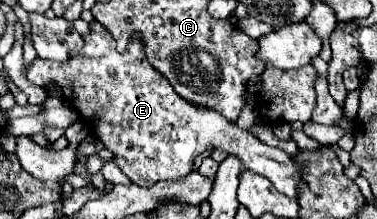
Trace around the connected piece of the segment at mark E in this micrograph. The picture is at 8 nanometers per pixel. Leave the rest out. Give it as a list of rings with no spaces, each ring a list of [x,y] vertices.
[[[93,22],[89,24],[89,34],[83,36],[83,50],[79,56],[73,56],[71,60],[59,64],[53,60],[35,58],[27,68],[27,80],[41,88],[53,88],[57,90],[63,100],[67,100],[83,118],[83,122],[93,130],[93,136],[113,154],[113,162],[121,168],[123,174],[127,174],[137,186],[153,186],[159,180],[177,180],[187,176],[193,170],[193,162],[199,154],[203,154],[209,148],[223,148],[225,152],[237,156],[245,170],[257,172],[273,182],[279,192],[289,196],[291,200],[299,198],[299,184],[301,184],[301,164],[283,152],[281,148],[267,146],[259,142],[253,134],[247,130],[241,130],[235,122],[225,120],[215,112],[213,108],[199,108],[197,104],[191,104],[189,100],[181,100],[177,92],[173,92],[171,84],[165,76],[161,76],[151,64],[147,62],[147,56],[143,52],[143,40],[139,32],[131,36],[131,44],[127,46],[127,52],[117,52],[115,40],[103,24]]]

